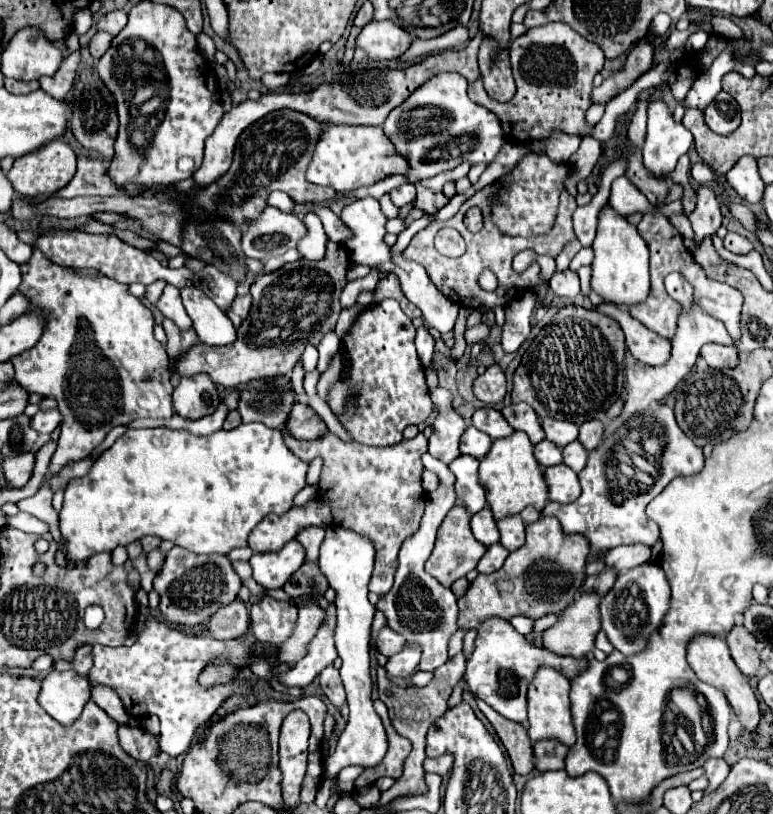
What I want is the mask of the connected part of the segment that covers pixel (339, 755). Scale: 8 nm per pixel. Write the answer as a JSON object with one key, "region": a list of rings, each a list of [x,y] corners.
{"region":[[[329,526],[327,536],[321,544],[319,554],[319,568],[325,574],[329,586],[337,592],[335,608],[337,608],[337,628],[335,628],[335,646],[343,660],[341,666],[341,680],[345,684],[347,692],[347,704],[349,704],[349,720],[345,730],[339,736],[335,752],[325,760],[327,764],[339,764],[339,766],[353,766],[359,764],[363,768],[375,766],[383,760],[387,754],[387,734],[381,724],[381,718],[377,716],[371,700],[371,676],[369,676],[369,632],[371,622],[375,614],[375,606],[369,602],[367,584],[373,572],[373,560],[375,560],[375,546],[371,538],[365,534],[341,528],[341,526]]]}

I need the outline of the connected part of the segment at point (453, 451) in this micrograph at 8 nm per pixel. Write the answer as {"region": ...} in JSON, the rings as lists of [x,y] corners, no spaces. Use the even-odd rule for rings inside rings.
{"region":[[[437,388],[430,392],[431,400],[439,408],[439,416],[433,422],[433,434],[429,436],[429,454],[449,464],[459,456],[459,438],[465,432],[463,418],[451,406],[451,392]]]}

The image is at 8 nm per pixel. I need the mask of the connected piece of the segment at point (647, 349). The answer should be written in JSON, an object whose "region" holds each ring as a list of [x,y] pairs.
{"region":[[[599,304],[599,306],[595,306],[595,310],[603,312],[605,316],[615,318],[619,322],[619,326],[625,332],[625,342],[627,342],[633,358],[637,358],[649,366],[667,364],[667,360],[671,358],[671,342],[667,338],[647,330],[627,310],[619,310],[611,304]]]}

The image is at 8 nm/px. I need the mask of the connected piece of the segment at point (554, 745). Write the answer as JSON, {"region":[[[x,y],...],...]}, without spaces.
{"region":[[[541,740],[533,744],[535,752],[535,768],[539,772],[547,770],[563,770],[565,768],[565,756],[567,756],[567,746],[559,744],[557,740]]]}

